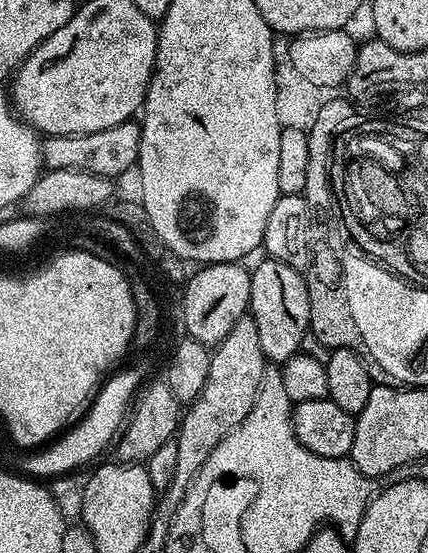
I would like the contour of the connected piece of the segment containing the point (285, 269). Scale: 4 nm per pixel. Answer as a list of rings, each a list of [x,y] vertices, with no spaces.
[[[263,257],[251,271],[251,305],[249,314],[257,321],[261,353],[271,365],[282,365],[300,354],[303,338],[309,335],[310,290],[304,272],[281,261]]]

